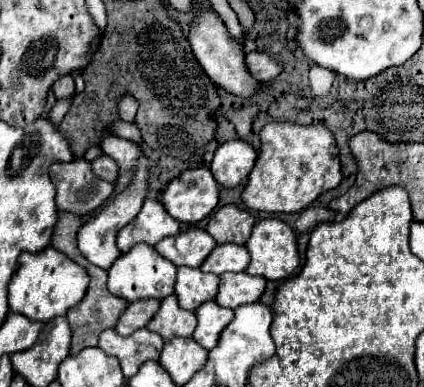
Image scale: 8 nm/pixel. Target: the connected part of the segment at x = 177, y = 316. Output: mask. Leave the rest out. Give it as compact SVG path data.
M169 295L161 301L159 313L147 325L149 331L159 333L167 341L173 337L191 337L195 327L197 327L195 313L181 309L175 295Z

